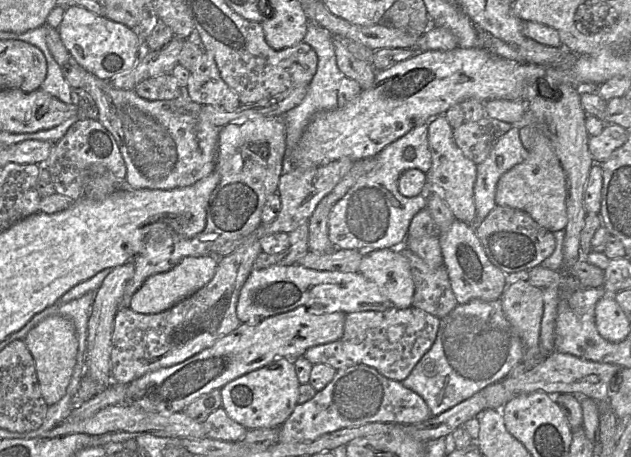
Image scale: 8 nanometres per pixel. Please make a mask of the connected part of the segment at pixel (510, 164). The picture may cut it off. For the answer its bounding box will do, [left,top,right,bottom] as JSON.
[474,126,529,222]

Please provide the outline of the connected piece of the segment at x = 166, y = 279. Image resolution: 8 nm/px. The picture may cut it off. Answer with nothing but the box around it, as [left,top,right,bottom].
[129,256,219,314]

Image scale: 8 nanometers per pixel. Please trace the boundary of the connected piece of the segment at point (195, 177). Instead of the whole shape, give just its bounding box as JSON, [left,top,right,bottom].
[69,57,221,190]

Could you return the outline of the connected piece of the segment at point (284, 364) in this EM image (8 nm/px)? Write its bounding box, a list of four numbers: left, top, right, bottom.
[221,358,300,430]

